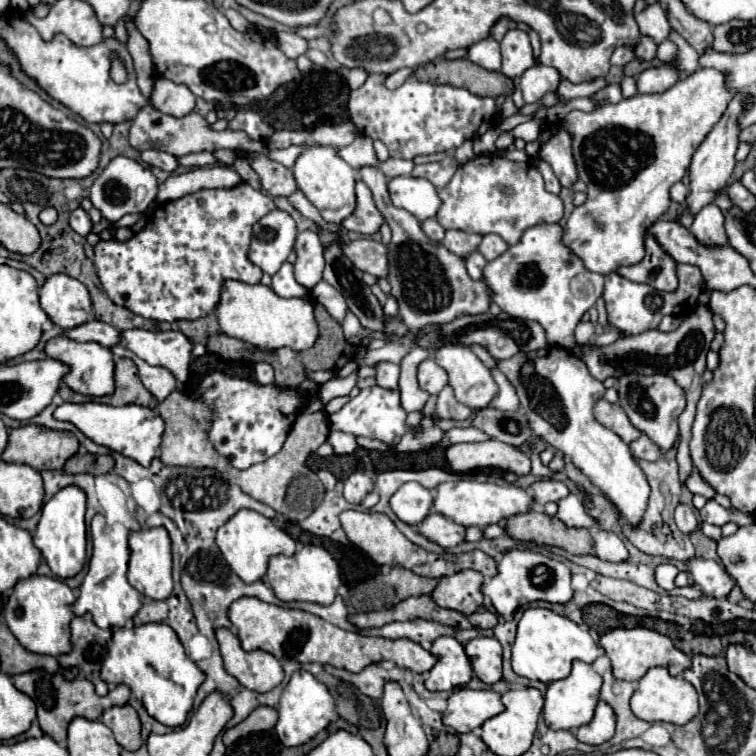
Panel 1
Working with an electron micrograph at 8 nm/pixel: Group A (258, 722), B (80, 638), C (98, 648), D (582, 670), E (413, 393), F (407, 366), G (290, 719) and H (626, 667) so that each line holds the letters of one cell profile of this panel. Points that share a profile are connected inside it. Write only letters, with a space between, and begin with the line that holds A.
A
B C
D
E F
G
H

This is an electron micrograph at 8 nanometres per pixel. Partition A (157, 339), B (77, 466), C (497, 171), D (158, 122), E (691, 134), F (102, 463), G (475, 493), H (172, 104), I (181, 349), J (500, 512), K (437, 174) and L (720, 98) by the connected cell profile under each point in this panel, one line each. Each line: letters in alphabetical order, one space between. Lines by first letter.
A I
B F
C
D
E L
G J
H
K

